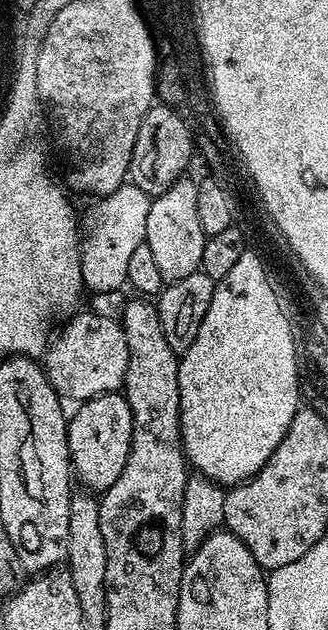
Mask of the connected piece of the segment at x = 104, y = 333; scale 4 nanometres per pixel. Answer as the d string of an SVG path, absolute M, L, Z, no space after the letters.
M83 311L68 320L70 323L62 329L61 336L48 344L43 356L45 376L65 401L84 401L94 399L96 395L120 392L127 373L129 354L120 322L114 316L112 319L109 315Z

